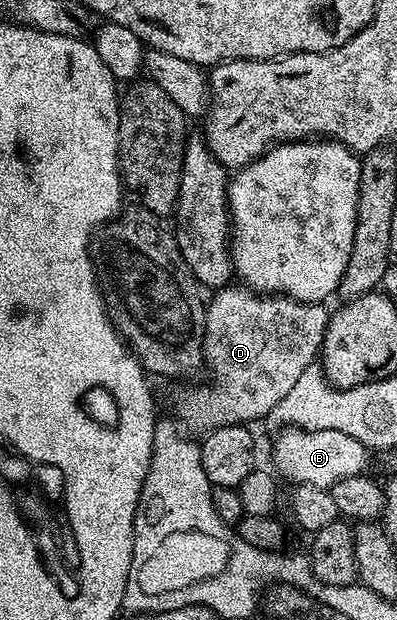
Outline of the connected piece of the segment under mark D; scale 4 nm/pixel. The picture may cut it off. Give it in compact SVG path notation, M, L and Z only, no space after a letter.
M228 284L214 291L205 306L203 320L203 360L215 379L211 386L187 384L175 402L174 413L184 427L203 426L204 431L217 426L252 424L258 418L266 419L277 404L293 389L301 372L316 361L323 349L323 333L329 317L328 307L314 302L298 302L277 294L256 294L239 284Z

